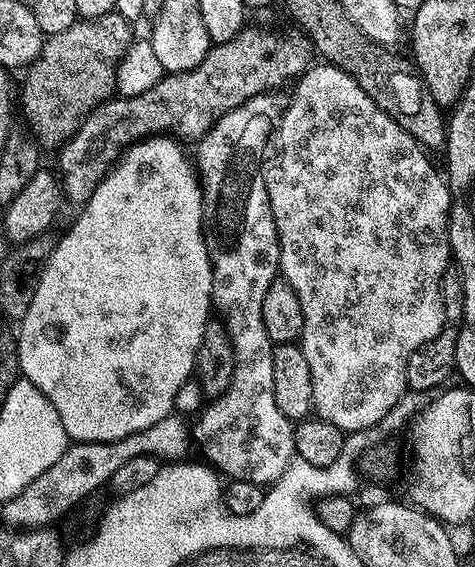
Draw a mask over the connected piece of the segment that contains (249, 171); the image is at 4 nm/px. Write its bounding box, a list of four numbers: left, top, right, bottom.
[190,94,296,486]

